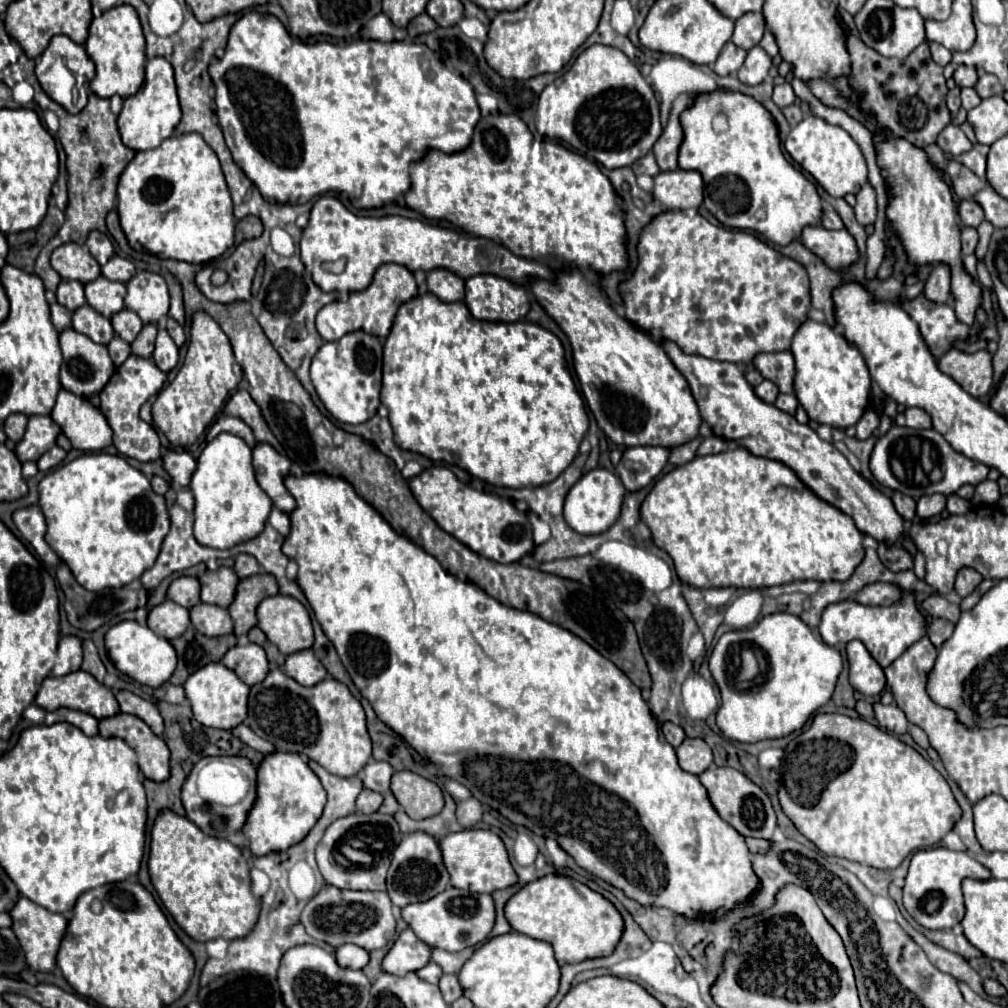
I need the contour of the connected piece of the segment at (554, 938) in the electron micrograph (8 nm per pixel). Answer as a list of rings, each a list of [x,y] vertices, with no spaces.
[[[547,874],[521,888],[507,902],[505,916],[515,932],[549,942],[561,966],[613,954],[613,946],[617,946],[625,930],[619,910],[603,894],[579,880],[557,874]]]

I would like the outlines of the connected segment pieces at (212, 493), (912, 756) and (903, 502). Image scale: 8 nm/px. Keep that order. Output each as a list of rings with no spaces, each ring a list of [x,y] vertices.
[[[219,434],[205,446],[189,484],[195,496],[195,538],[203,546],[227,550],[237,542],[255,538],[273,508],[271,498],[259,488],[251,464],[251,448],[235,434]]]
[[[817,714],[811,728],[785,748],[779,802],[795,828],[821,852],[879,870],[893,870],[921,846],[941,842],[961,818],[961,808],[947,780],[929,760],[889,732],[861,718],[853,720],[841,714]]]
[[[901,492],[893,494],[893,506],[905,520],[915,520],[915,500],[911,496],[905,496]]]

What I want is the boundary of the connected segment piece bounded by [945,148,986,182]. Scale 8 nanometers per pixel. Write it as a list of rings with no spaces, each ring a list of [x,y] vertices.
[[[975,148],[960,156],[945,154],[945,158],[947,162],[949,162],[949,160],[961,162],[961,164],[967,166],[967,168],[972,170],[979,178],[986,182],[986,157],[981,155]]]

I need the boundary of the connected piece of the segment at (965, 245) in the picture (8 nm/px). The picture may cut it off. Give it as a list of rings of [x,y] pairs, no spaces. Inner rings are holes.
[[[963,226],[961,228],[961,254],[963,256],[973,254],[975,246],[977,246],[977,230],[969,228],[969,226]]]

